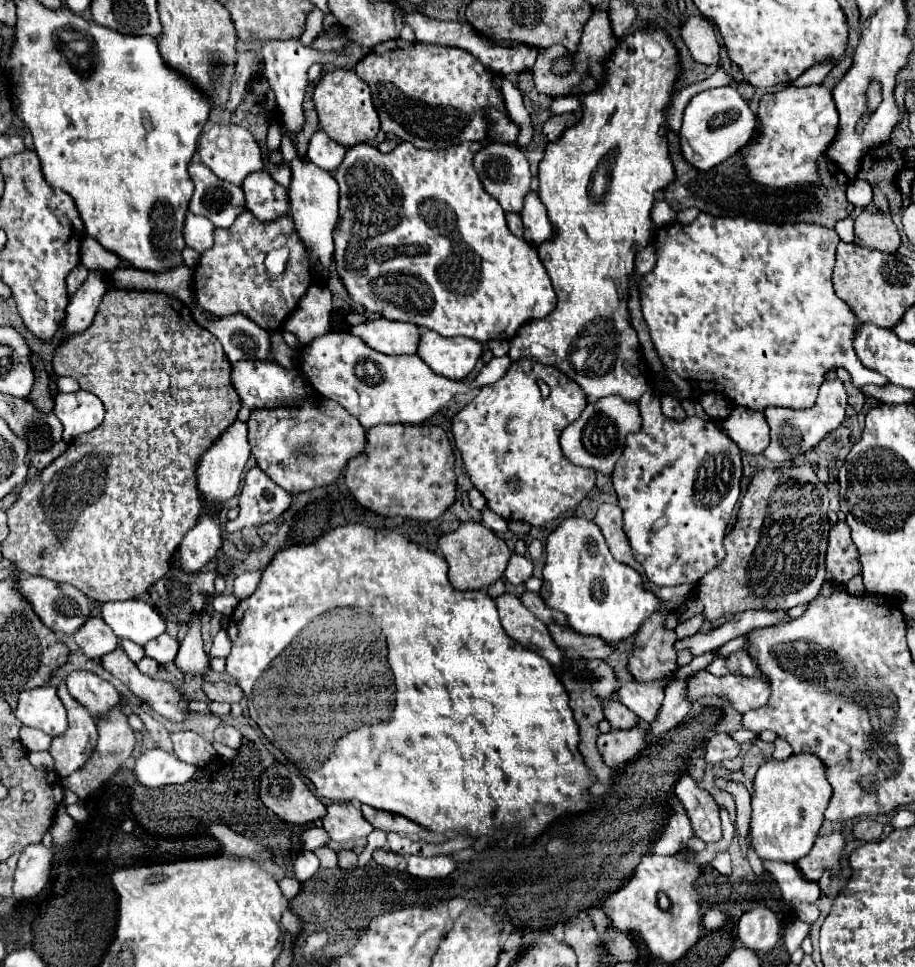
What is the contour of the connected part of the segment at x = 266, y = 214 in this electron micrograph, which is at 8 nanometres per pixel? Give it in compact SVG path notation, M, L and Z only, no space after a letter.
M266 170L248 174L242 182L246 208L260 220L274 220L288 212L288 192L278 186Z

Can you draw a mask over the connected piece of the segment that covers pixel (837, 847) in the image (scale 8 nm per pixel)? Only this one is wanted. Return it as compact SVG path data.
M834 832L830 836L818 836L814 848L804 858L800 858L798 868L810 882L818 882L824 870L830 870L830 872L840 870L838 858L840 858L842 848L844 848L842 834Z

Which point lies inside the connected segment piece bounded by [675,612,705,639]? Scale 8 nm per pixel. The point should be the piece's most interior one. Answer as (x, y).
(690, 627)

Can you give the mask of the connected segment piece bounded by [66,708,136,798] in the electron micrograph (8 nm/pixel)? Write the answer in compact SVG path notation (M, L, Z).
M118 708L110 710L106 714L106 718L96 720L96 724L98 724L98 746L96 746L96 750L92 752L90 760L84 764L82 770L78 770L66 778L66 786L74 794L78 794L80 798L86 798L94 790L98 790L102 782L106 782L122 764L126 764L132 758L132 750L136 746L136 732L130 728L128 716L122 710L118 710Z

